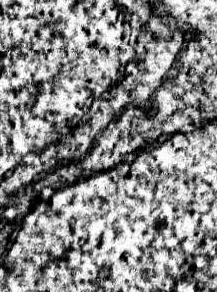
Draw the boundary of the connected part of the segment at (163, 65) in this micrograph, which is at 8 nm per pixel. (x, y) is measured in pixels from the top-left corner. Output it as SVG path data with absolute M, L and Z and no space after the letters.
M146 26L146 32L148 33L144 33L135 46L137 58L141 60L141 62L144 62L141 64L143 66L141 66L141 68L140 66L136 66L136 69L133 69L133 71L126 71L125 67L125 74L122 80L109 90L110 96L112 96L109 100L110 106L117 115L122 112L129 103L138 101L139 106L142 107L150 100L155 92L155 88L158 88L167 77L178 54L178 50L181 50L182 42L184 42L184 32L182 32L180 28L170 28L170 32L172 32L170 40L160 40L154 32L148 30L148 26Z

